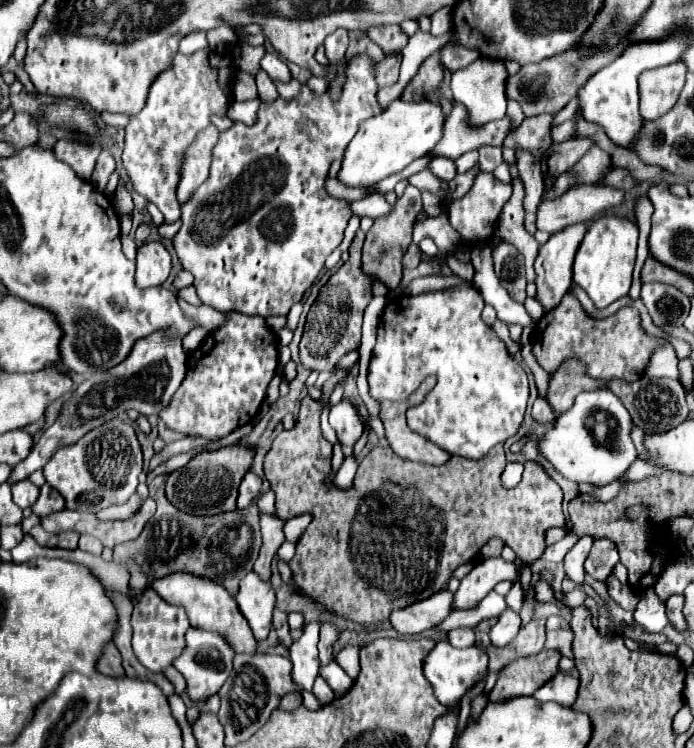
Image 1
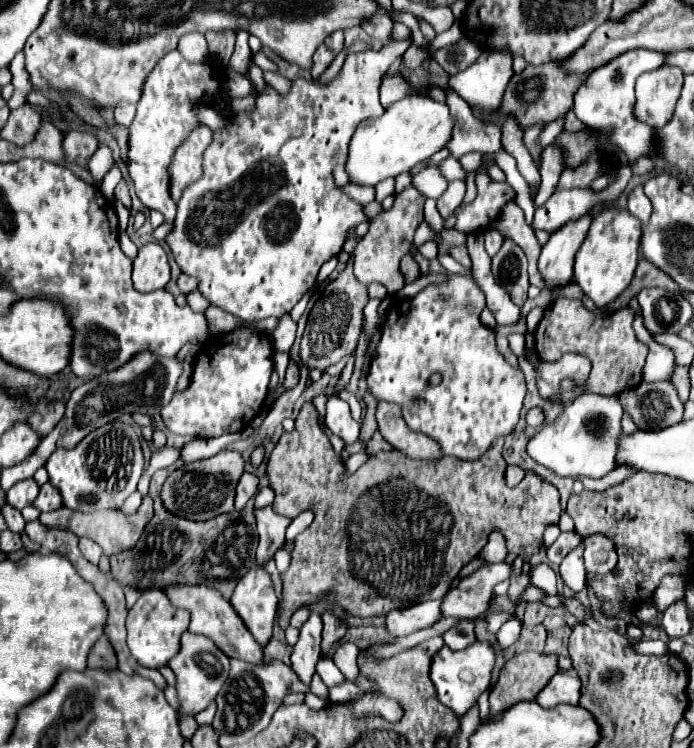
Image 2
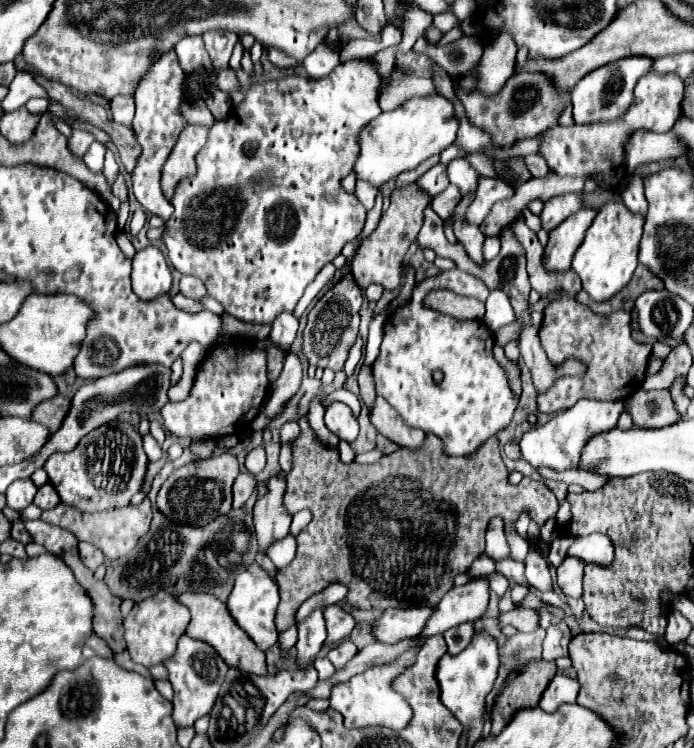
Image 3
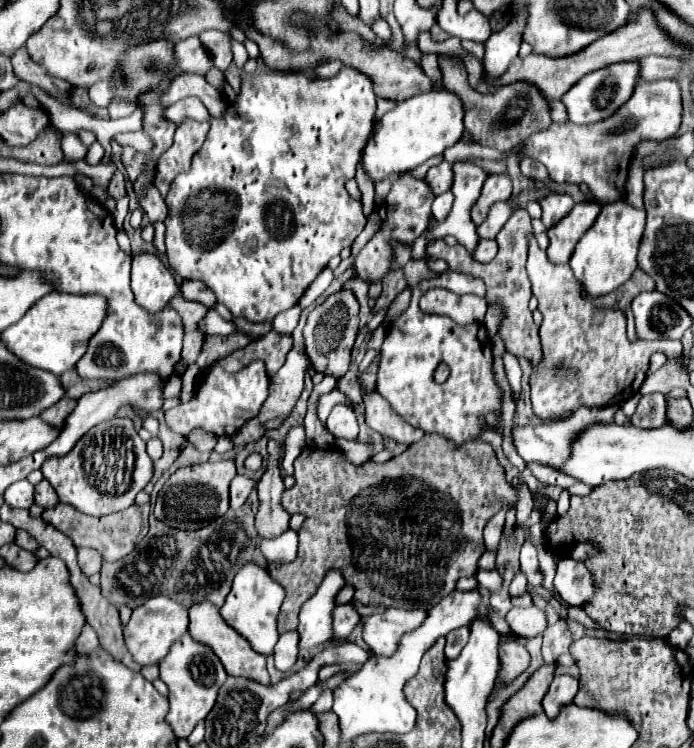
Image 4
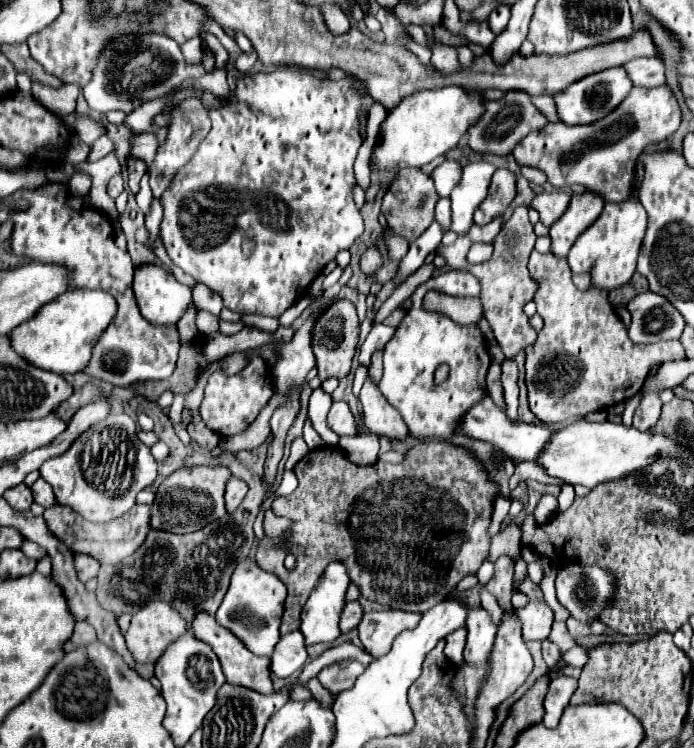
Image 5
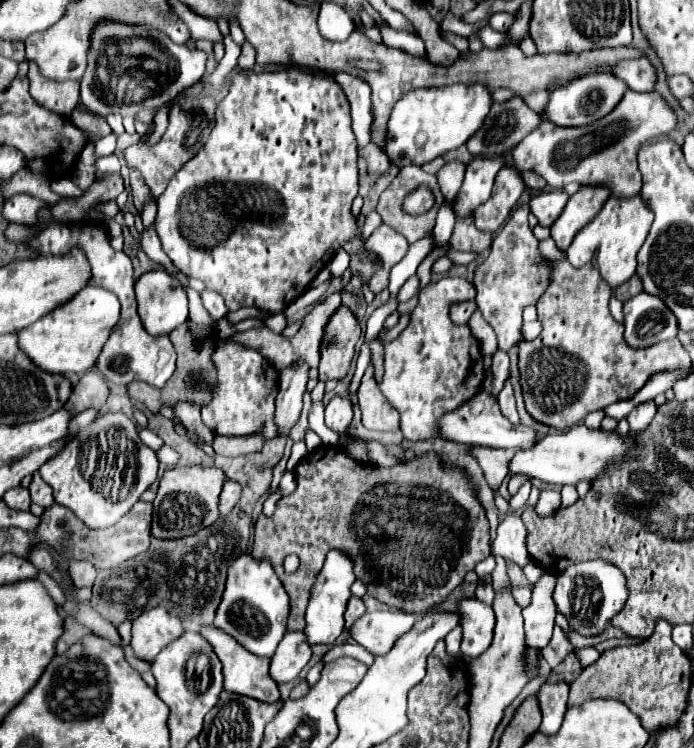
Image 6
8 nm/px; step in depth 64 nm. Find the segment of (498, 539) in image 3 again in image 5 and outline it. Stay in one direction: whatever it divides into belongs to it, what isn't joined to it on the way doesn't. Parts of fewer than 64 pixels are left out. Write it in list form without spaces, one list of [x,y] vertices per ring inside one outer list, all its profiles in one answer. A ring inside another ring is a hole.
[[[498,498],[496,506],[494,506],[494,516],[492,516],[492,522],[490,522],[490,528],[488,528],[490,538],[494,538],[500,532],[502,522],[504,522],[508,510],[510,510],[510,500],[508,498]]]

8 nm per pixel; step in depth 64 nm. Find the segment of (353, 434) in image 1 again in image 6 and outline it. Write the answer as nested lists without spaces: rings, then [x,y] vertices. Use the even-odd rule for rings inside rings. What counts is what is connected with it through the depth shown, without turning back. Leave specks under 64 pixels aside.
[[[334,396],[326,404],[326,426],[338,434],[348,434],[352,422],[352,404],[346,398]]]

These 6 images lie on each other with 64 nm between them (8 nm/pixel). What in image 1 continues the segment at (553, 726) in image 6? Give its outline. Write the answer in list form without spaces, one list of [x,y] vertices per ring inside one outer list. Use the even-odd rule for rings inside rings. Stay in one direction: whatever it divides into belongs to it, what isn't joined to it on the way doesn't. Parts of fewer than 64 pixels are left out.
[[[558,672],[552,680],[548,680],[540,690],[534,692],[538,702],[558,702],[562,706],[572,706],[578,692],[578,678]]]

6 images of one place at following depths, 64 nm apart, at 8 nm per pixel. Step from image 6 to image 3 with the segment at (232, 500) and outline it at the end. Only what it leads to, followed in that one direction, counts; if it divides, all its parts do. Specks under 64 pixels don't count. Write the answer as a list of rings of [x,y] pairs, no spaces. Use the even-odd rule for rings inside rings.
[[[240,474],[238,478],[236,478],[236,482],[234,482],[234,488],[232,488],[232,492],[234,492],[234,508],[238,510],[238,508],[242,508],[244,506],[244,502],[250,498],[250,494],[256,490],[256,478],[252,476],[252,474]]]

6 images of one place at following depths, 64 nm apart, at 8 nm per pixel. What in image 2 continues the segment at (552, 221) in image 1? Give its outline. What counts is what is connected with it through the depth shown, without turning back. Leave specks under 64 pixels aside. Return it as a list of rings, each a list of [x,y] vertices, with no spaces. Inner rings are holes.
[[[620,170],[616,182],[612,182],[608,188],[604,188],[600,192],[596,192],[592,188],[558,190],[546,200],[544,206],[536,208],[532,228],[534,230],[546,230],[546,232],[552,234],[558,228],[562,228],[564,224],[568,224],[572,220],[578,220],[586,214],[592,214],[592,210],[598,202],[612,204],[624,192],[628,180],[630,180],[630,172]]]

